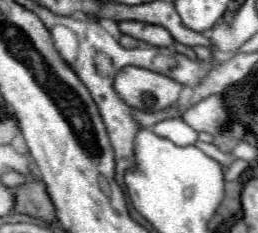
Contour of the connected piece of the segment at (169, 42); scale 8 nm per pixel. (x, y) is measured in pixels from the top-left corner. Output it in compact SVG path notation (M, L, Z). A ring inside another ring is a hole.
M117 22L119 30L123 34L129 34L141 42L147 42L151 46L159 46L159 48L171 48L175 46L175 38L163 28L163 26L155 26L155 24L141 24L141 22Z

